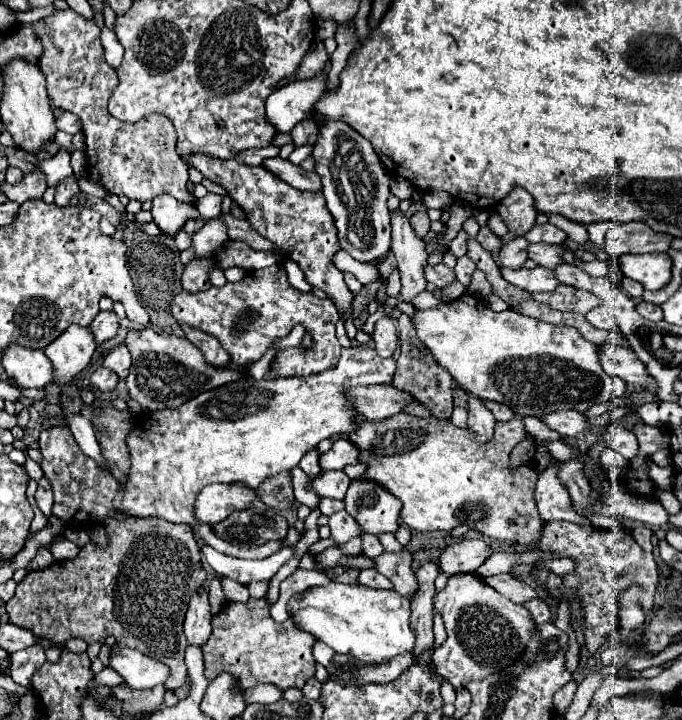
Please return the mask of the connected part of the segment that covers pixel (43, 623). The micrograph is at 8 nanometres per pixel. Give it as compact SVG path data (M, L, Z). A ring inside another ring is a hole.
M120 518L106 520L104 526L108 532L106 550L86 544L72 560L54 562L44 570L28 572L28 576L18 584L14 598L6 602L10 622L60 646L64 646L70 638L82 638L92 644L114 636L120 646L134 648L166 664L170 668L170 676L164 686L166 690L178 690L186 682L184 650L188 642L182 632L184 612L190 594L194 594L194 590L206 580L206 572L200 564L200 548L194 540L192 528L186 524L172 524L162 518Z

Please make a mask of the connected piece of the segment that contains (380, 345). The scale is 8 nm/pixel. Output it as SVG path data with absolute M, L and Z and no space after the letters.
M380 318L376 322L372 340L374 340L374 350L382 358L390 358L398 346L398 332L396 332L394 322L390 318Z

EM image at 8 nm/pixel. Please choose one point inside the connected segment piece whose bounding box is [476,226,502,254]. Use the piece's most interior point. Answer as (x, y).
(491, 242)

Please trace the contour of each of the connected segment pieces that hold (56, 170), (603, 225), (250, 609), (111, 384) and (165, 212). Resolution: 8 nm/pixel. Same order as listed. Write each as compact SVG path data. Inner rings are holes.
M60 150L54 158L48 160L40 160L34 170L42 172L46 178L46 186L56 186L60 182L60 178L66 178L72 174L72 166L70 166L70 154L66 150Z
M610 220L588 224L588 234L590 234L590 242L592 242L592 244L594 244L596 248L604 250L604 234L606 234L606 230L610 230L610 228L614 228L614 222L610 222Z
M264 598L260 600L248 600L248 602L228 602L224 606L224 610L220 614L216 614L212 618L212 636L208 642L204 642L202 652L204 652L204 676L208 680L214 680L218 674L228 672L236 678L238 688L246 690L258 684L274 684L280 690L286 688L302 688L304 682L308 678L314 676L314 656L312 656L312 646L316 640L310 638L310 634L306 634L304 630L296 630L294 622L286 620L284 624L276 624L270 614L268 614L268 606L264 602Z
M100 366L100 368L92 374L90 384L92 384L92 388L96 388L96 390L108 392L108 390L114 390L114 388L116 388L118 376L116 376L112 370L106 370L104 366Z
M162 194L152 200L152 216L154 216L154 224L166 236L176 236L188 220L200 218L194 204L178 202L176 198L170 198L168 194Z

